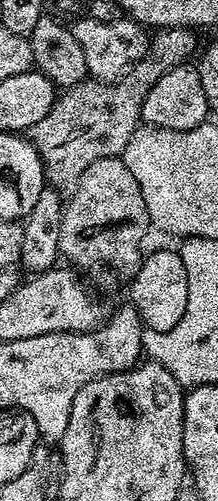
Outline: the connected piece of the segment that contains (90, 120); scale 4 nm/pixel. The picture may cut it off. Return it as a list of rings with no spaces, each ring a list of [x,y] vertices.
[[[165,27],[156,30],[150,36],[149,46],[145,57],[135,64],[123,78],[115,83],[101,83],[98,81],[84,81],[76,87],[70,88],[66,93],[60,94],[54,105],[41,117],[41,121],[34,123],[29,129],[31,144],[38,148],[40,158],[43,160],[43,173],[46,182],[60,193],[70,193],[77,189],[77,181],[81,181],[81,173],[89,169],[89,165],[98,159],[110,159],[122,156],[129,141],[134,137],[141,126],[139,114],[147,103],[147,94],[159,87],[161,77],[165,73],[182,67],[187,58],[195,51],[196,32],[190,27]]]

